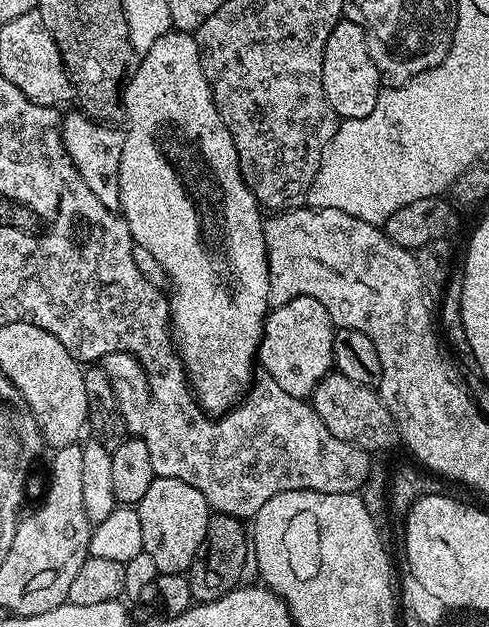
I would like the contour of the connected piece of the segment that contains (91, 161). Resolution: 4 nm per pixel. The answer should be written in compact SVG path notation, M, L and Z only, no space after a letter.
M73 108L69 114L65 113L60 123L64 147L74 168L78 168L78 176L86 180L86 188L90 188L90 192L94 192L94 196L98 196L98 201L106 204L106 208L119 211L118 168L122 164L125 131L115 130L116 128L112 124L96 122L79 108Z

